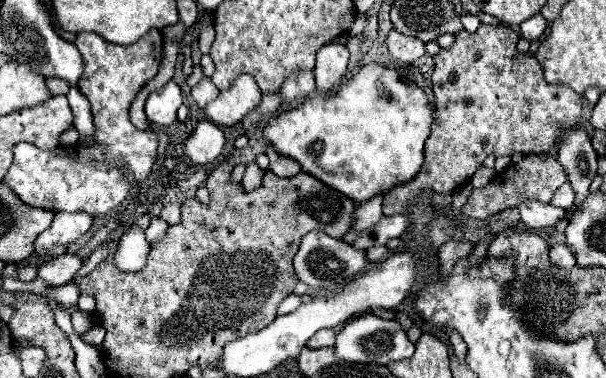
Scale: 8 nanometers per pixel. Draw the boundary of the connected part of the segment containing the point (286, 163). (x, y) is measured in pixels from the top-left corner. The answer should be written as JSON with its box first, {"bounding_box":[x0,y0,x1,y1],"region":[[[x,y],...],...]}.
{"bounding_box":[267,146,301,178],"region":[[[271,146],[267,148],[267,156],[269,156],[269,170],[273,174],[277,174],[277,178],[293,178],[301,172],[301,166],[291,160],[291,158],[281,158],[281,154],[277,154]]]}

